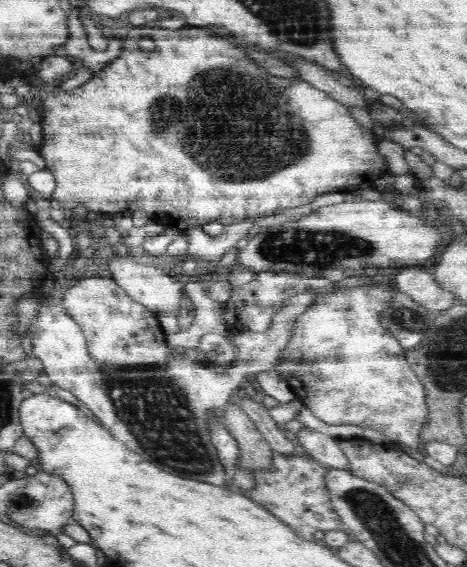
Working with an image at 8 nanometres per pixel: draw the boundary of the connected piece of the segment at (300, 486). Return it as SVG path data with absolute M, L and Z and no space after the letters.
M273 451L272 470L265 472L264 469L250 469L250 473L254 475L255 486L248 489L248 496L254 503L261 505L265 510L268 510L272 515L278 517L282 522L288 525L288 528L296 534L296 536L306 540L315 540L313 537L314 532L317 530L330 531L342 529L343 522L339 515L334 511L331 504L330 497L328 496L328 487L324 476L328 474L328 467L314 460L310 455L300 455L296 452L294 455L284 455Z

